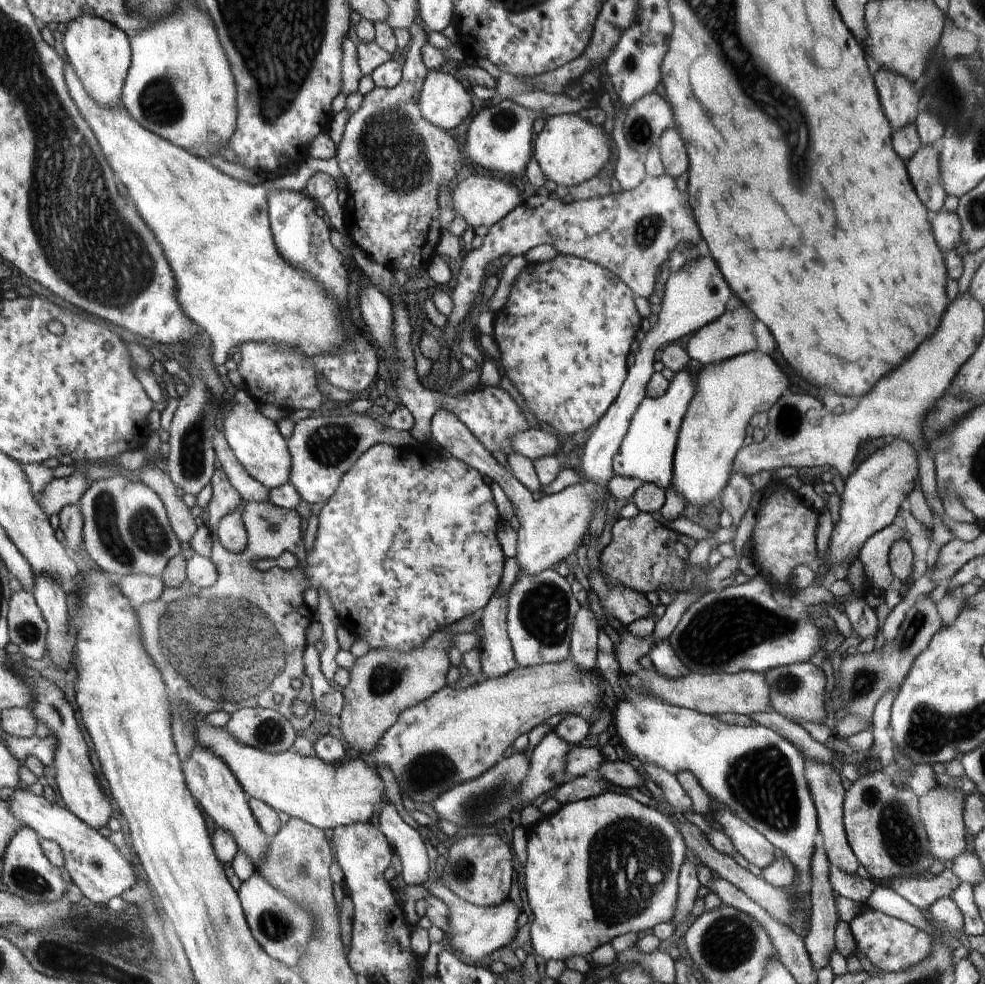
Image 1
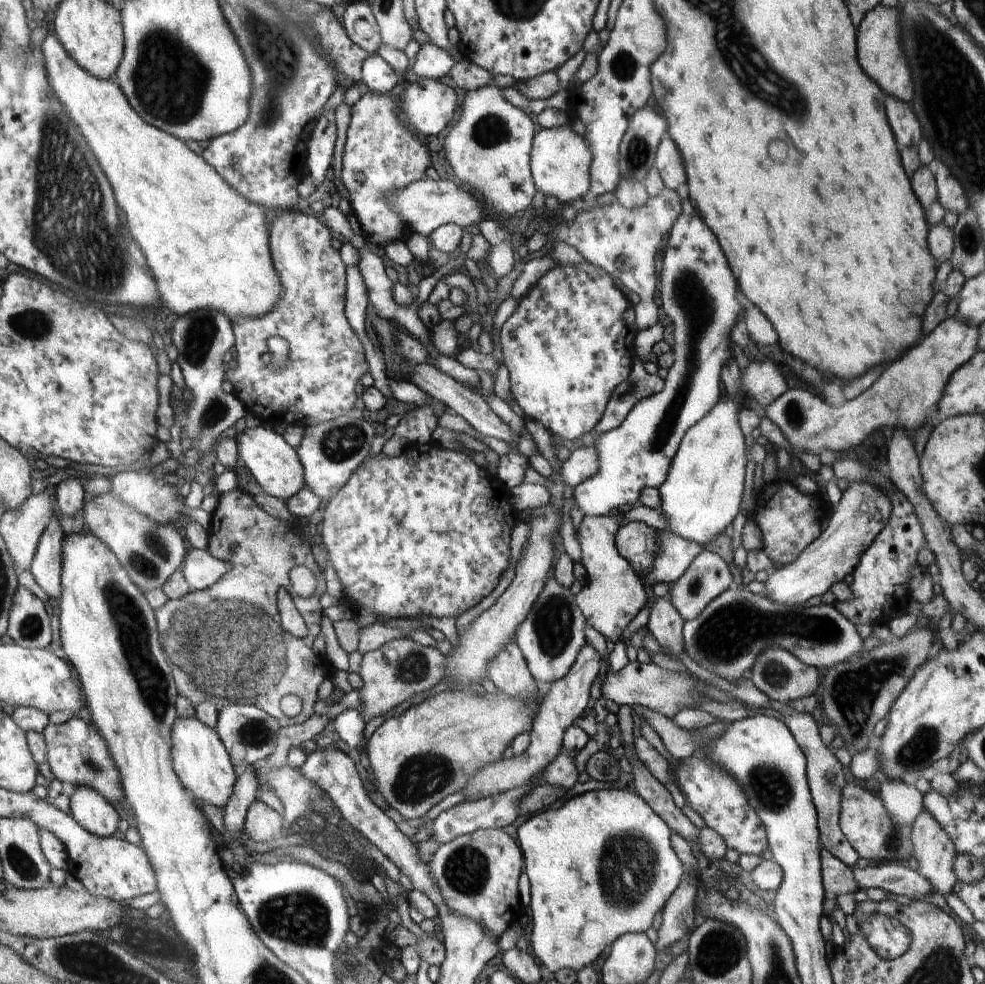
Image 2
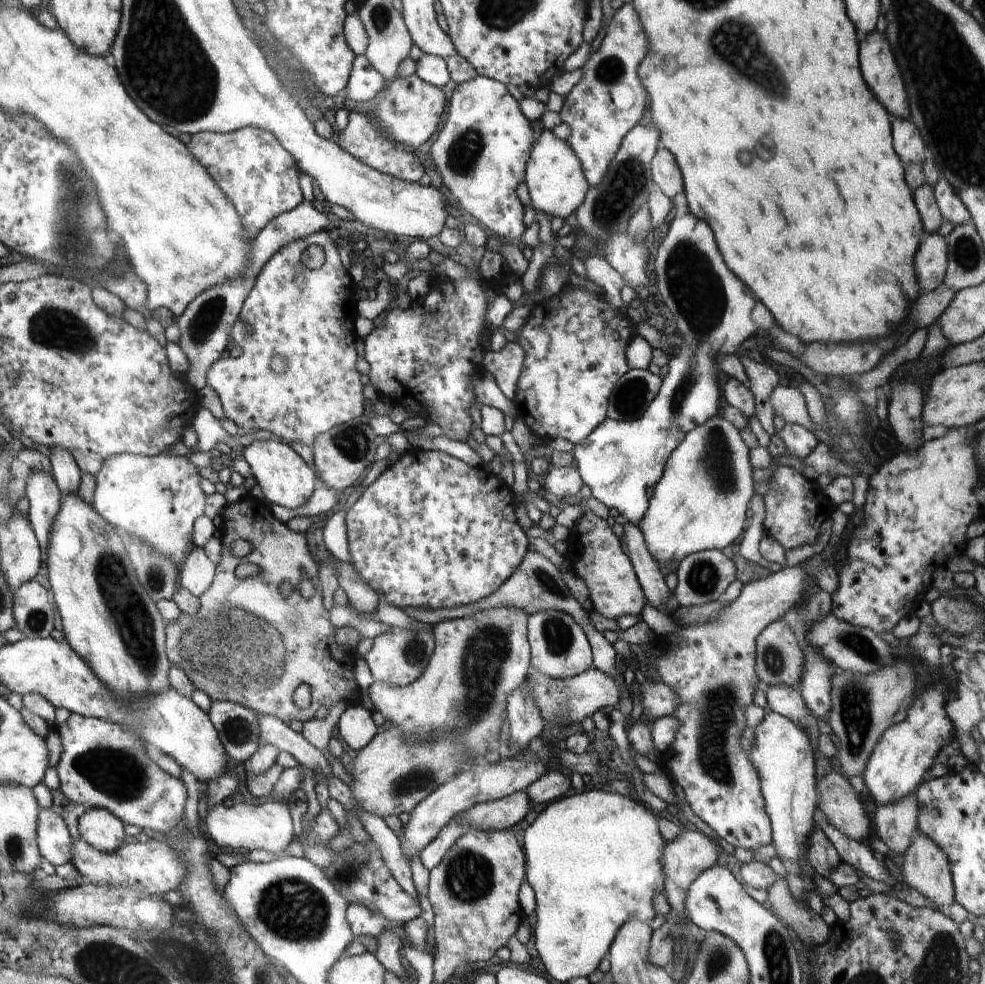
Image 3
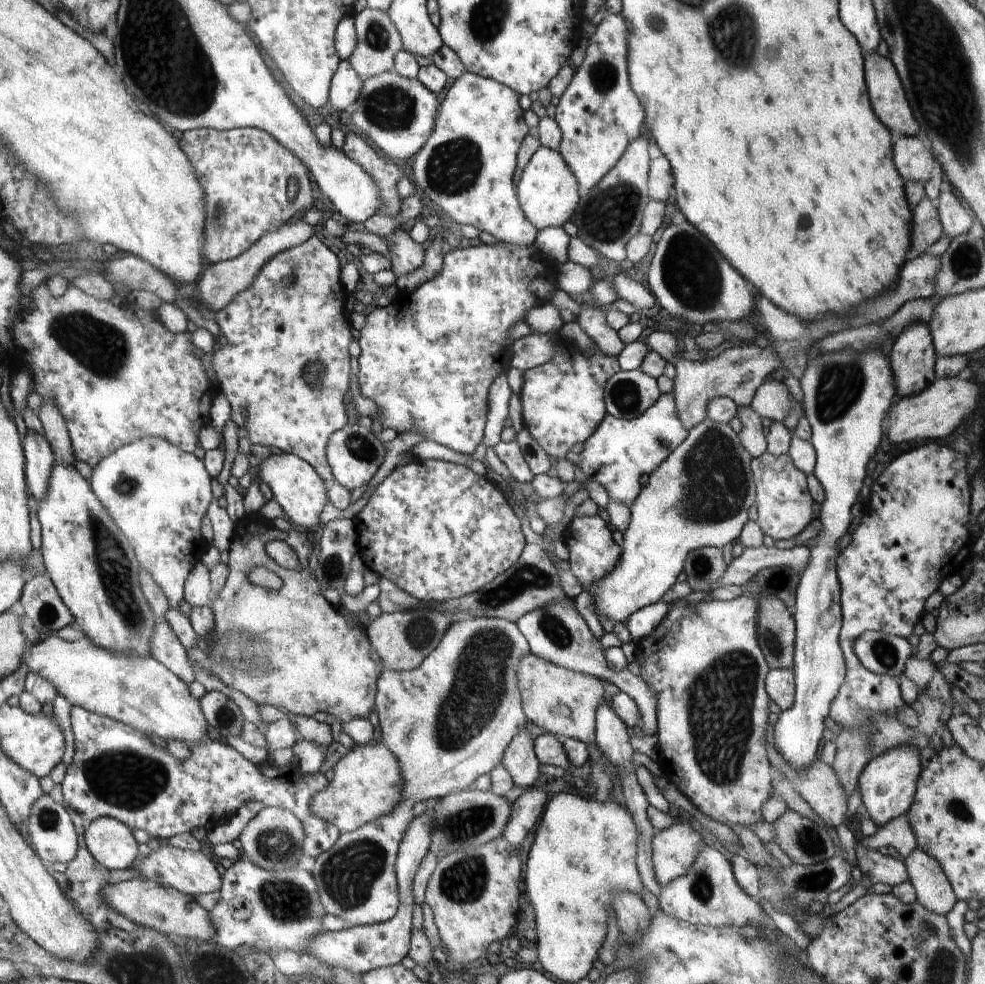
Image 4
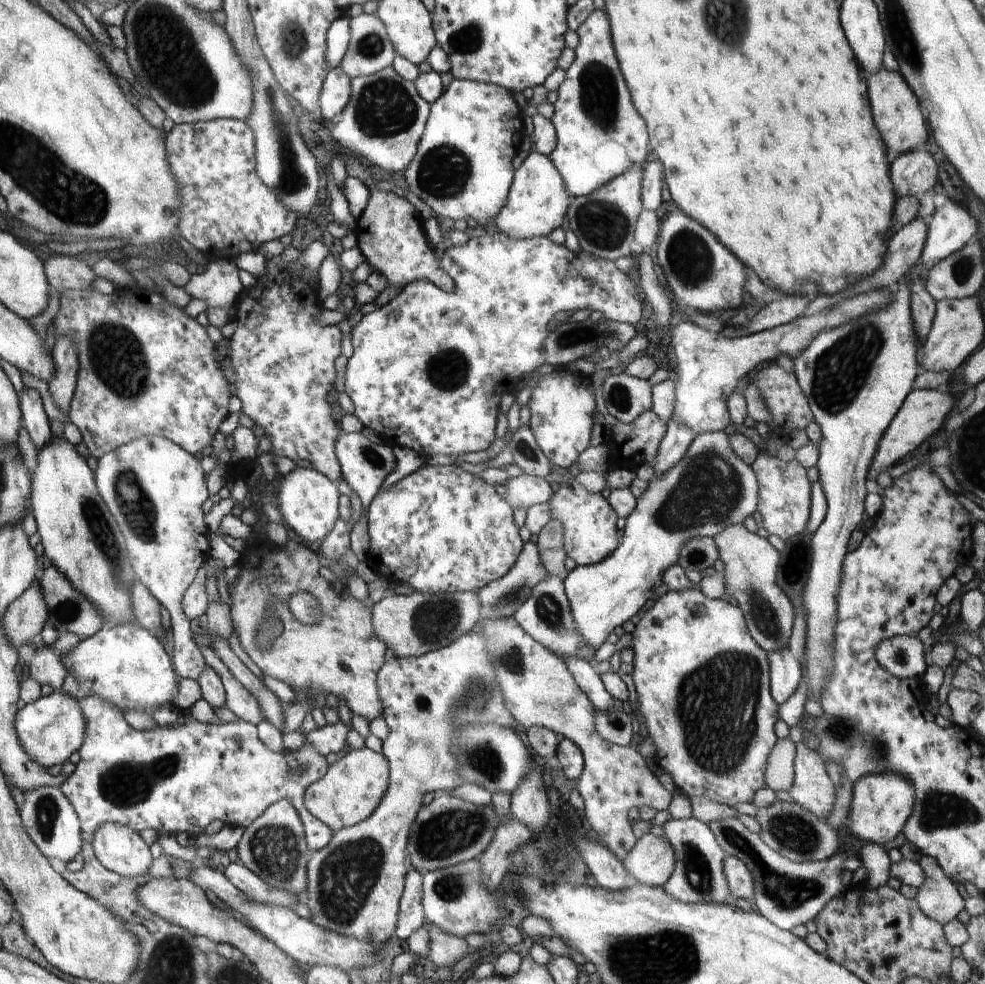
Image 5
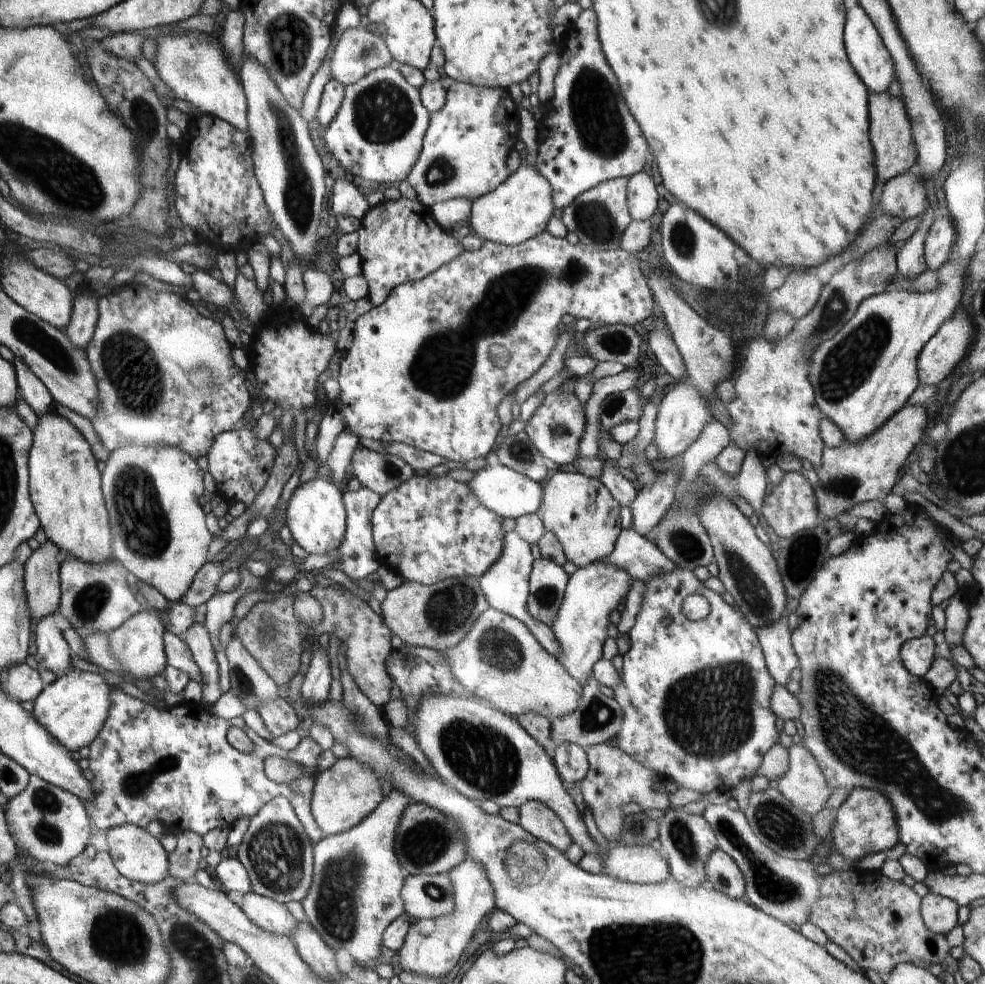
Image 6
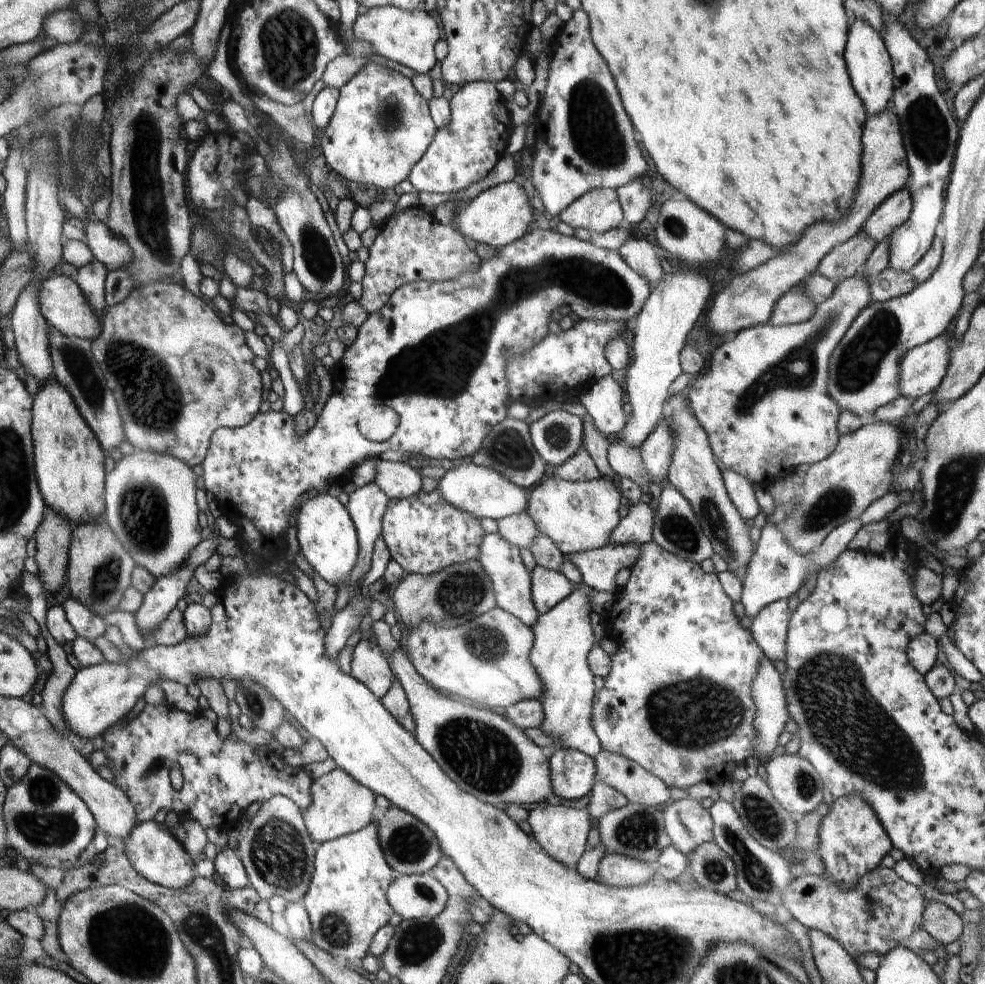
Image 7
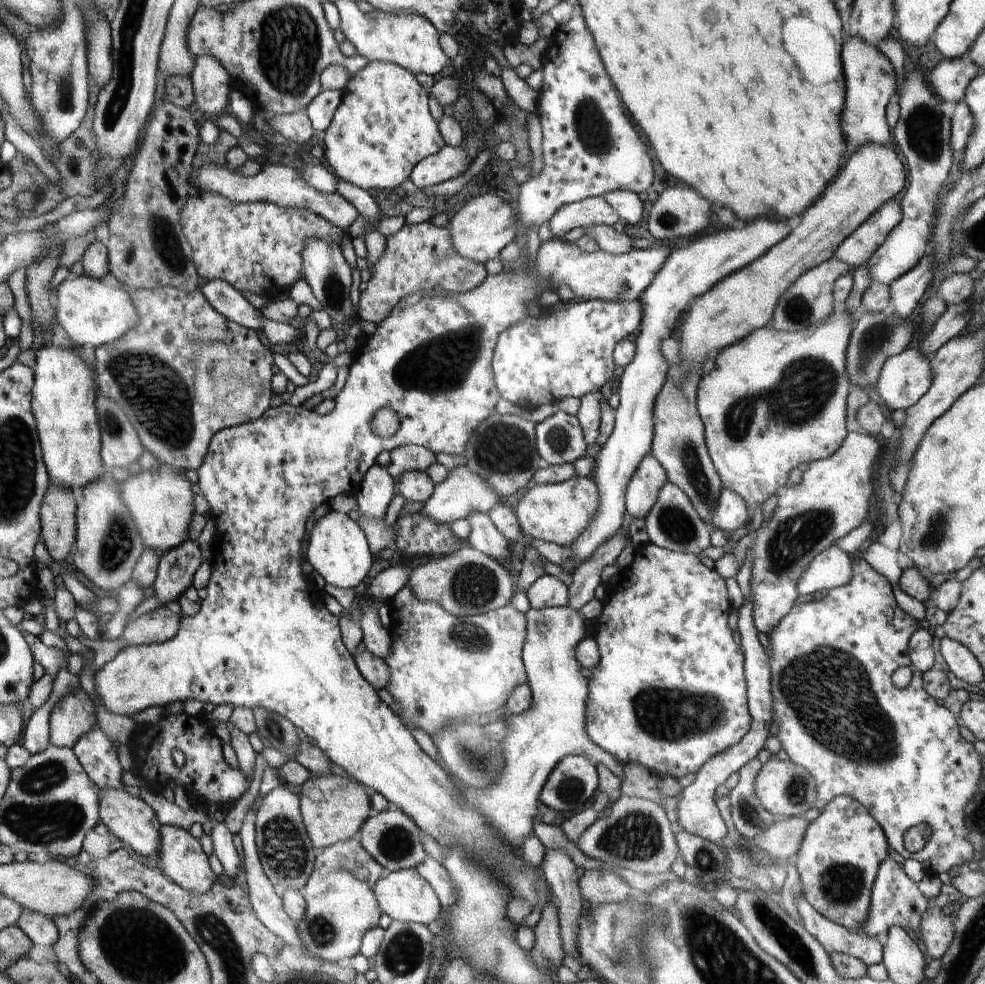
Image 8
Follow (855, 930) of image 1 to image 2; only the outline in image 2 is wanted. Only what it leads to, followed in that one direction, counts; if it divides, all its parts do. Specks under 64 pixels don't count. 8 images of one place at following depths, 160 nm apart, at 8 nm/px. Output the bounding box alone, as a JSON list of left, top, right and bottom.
[860,914,912,960]

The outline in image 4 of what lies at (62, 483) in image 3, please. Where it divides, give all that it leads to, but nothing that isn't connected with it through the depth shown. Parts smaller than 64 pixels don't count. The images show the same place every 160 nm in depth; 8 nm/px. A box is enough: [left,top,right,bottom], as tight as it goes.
[38,403,76,467]

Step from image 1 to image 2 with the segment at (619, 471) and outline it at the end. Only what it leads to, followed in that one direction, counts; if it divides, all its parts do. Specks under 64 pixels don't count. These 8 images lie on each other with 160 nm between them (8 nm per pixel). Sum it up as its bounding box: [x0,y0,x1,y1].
[573,198,746,517]

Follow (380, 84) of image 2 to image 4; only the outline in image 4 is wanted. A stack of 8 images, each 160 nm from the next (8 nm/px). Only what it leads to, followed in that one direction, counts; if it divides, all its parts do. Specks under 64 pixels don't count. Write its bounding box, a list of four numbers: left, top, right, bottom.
[329,59,364,110]

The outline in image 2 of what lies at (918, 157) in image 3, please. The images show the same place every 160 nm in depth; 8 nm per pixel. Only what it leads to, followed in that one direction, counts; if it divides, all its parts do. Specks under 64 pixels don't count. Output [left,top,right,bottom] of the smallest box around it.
[886,96,923,148]

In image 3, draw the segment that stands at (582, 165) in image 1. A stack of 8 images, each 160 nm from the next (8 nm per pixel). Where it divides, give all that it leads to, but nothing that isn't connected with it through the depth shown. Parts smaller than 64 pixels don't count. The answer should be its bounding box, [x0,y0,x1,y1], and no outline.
[525,129,590,219]

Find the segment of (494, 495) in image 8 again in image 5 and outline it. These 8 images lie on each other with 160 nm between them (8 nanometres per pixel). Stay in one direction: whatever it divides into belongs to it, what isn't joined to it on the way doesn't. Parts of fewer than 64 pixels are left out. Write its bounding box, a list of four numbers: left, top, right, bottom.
[504,474,554,508]

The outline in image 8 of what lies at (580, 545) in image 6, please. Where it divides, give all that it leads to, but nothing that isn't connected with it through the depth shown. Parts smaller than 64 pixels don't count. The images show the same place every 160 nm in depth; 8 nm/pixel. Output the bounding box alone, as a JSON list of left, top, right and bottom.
[516,476,599,547]

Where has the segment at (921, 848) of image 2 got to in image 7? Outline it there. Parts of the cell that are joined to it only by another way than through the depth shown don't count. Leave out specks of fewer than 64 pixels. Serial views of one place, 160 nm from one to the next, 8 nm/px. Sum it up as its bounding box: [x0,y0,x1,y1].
[923,900,962,944]

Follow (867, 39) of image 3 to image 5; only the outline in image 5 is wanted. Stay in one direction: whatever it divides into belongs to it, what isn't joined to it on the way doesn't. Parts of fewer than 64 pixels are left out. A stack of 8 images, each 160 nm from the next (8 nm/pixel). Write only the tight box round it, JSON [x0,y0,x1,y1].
[868,66,928,162]

